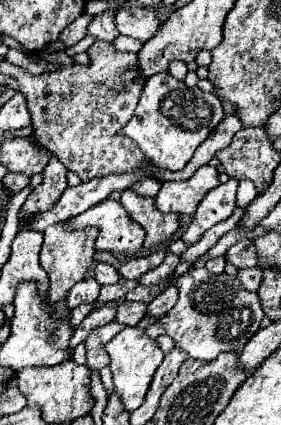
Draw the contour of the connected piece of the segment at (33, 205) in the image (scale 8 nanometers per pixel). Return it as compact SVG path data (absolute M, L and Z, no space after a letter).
M51 155L49 163L43 169L43 181L41 185L37 185L31 195L27 197L25 205L19 211L19 217L29 217L37 211L45 211L47 207L51 207L51 203L55 203L55 199L59 199L59 195L65 191L67 187L67 179L65 179L67 169L61 165L61 161Z

